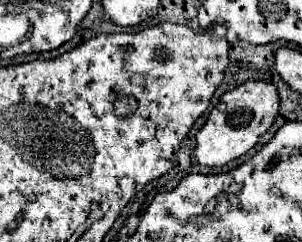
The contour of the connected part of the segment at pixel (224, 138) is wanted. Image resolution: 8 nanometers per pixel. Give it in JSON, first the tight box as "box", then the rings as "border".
{"box":[195,81,279,167],"border":[[[247,81],[231,91],[227,91],[219,105],[211,111],[207,123],[197,133],[195,157],[205,167],[223,167],[229,161],[245,155],[253,149],[263,133],[269,131],[279,113],[279,93],[273,83]]]}

